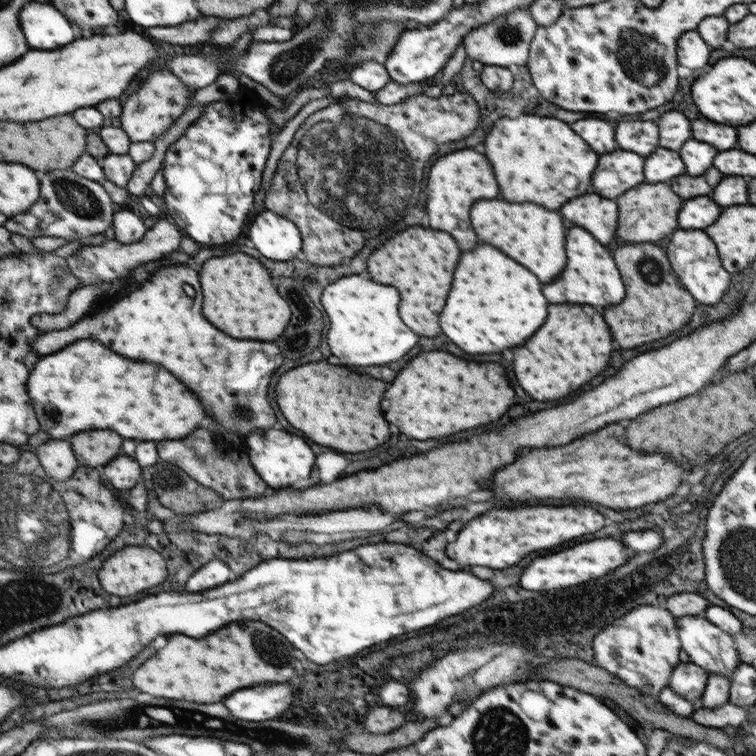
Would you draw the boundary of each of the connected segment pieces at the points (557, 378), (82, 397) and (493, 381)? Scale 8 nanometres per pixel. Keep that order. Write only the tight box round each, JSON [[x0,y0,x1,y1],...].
[[514,304,612,402],[30,340,206,440],[382,352,514,440]]

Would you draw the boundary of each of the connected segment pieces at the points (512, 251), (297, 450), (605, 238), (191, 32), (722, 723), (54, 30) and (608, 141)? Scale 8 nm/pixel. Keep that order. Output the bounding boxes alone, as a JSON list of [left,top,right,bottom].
[[470,200,566,284],[248,430,314,488],[560,194,618,244],[144,16,220,44],[691,702,749,727],[21,3,78,50],[572,118,616,154]]

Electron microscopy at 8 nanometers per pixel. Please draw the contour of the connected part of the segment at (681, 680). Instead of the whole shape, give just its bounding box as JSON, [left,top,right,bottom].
[668,662,709,703]

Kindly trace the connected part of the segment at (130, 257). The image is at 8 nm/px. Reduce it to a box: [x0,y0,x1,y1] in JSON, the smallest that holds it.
[63,216,182,287]

